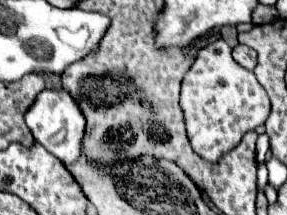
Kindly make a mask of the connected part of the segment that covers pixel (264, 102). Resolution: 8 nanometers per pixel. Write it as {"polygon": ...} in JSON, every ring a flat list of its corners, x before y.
{"polygon":[[224,40,204,46,184,76,180,108,192,150,206,162,218,162,236,148,246,132,264,124,270,116,270,100,258,84,254,72,240,68,232,58,232,48]]}

